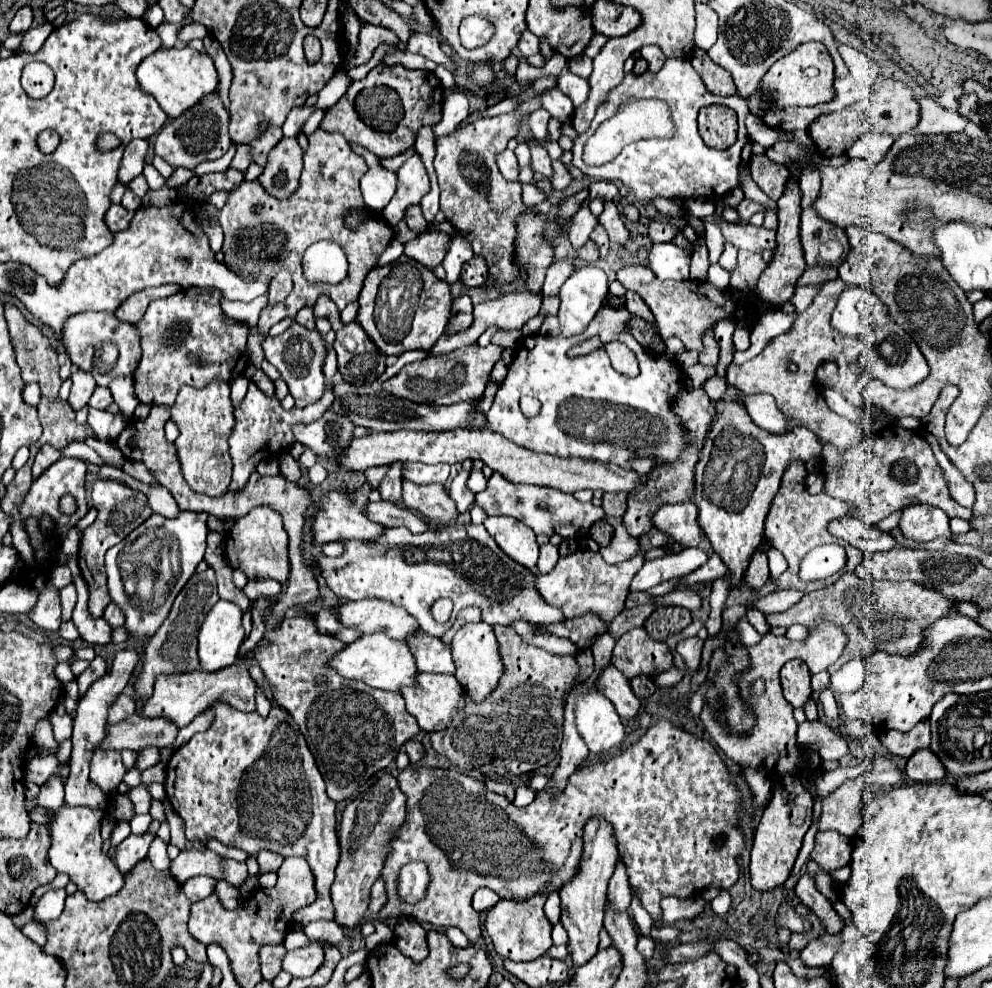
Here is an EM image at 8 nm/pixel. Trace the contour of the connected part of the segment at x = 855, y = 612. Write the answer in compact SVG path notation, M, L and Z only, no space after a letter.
M842 574L838 582L802 596L802 600L790 610L766 614L766 620L770 626L790 628L792 624L802 624L814 628L816 618L824 618L840 626L846 632L848 642L842 656L828 668L828 672L834 674L842 664L854 658L868 658L876 650L898 656L914 654L922 644L922 630L944 616L958 616L958 612L952 610L952 600L944 598L936 590L914 582L866 582L854 574Z

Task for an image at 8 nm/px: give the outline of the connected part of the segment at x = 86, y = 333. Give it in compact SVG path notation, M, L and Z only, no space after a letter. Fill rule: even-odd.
M80 312L78 316L70 316L70 320L66 320L60 332L60 346L66 350L72 364L76 364L80 370L90 372L98 386L108 386L116 376L132 376L140 360L138 340L138 330L132 324L114 318L112 312ZM106 342L118 348L118 358L114 364L104 364L102 344Z

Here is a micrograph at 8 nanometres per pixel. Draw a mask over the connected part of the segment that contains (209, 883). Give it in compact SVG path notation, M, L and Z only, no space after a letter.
M196 876L196 878L190 878L186 884L182 884L182 892L192 902L204 900L206 896L210 896L214 892L214 888L216 888L216 880L210 876Z

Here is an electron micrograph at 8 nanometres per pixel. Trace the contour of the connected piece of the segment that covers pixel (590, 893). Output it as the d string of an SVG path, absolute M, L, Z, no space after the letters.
M594 816L584 824L584 854L578 864L578 872L560 890L562 898L562 926L568 932L568 948L572 962L576 966L586 964L598 952L598 932L604 920L606 884L614 874L614 864L618 860L618 848L614 840L614 830L602 816Z

